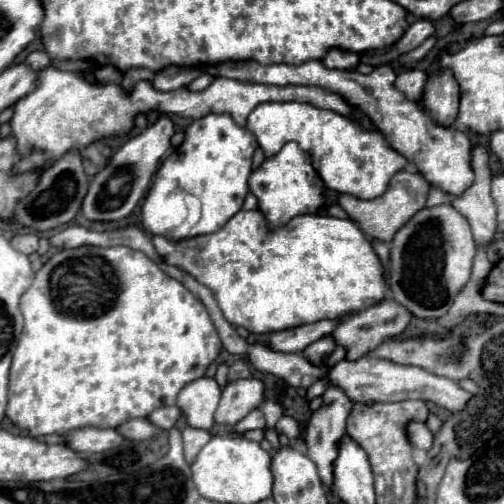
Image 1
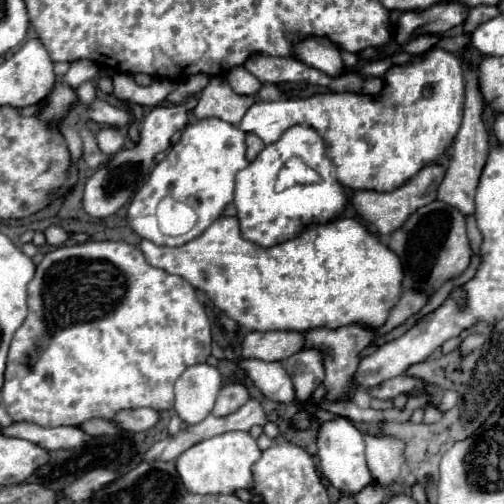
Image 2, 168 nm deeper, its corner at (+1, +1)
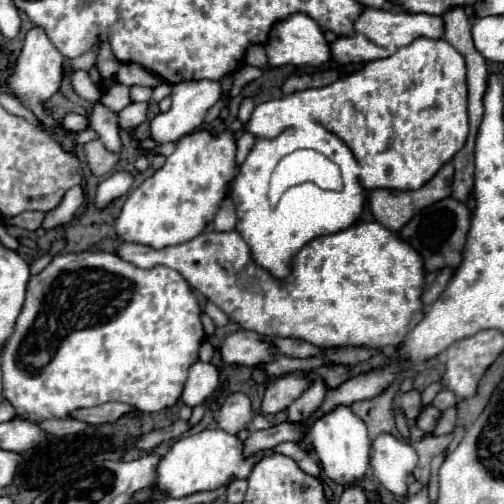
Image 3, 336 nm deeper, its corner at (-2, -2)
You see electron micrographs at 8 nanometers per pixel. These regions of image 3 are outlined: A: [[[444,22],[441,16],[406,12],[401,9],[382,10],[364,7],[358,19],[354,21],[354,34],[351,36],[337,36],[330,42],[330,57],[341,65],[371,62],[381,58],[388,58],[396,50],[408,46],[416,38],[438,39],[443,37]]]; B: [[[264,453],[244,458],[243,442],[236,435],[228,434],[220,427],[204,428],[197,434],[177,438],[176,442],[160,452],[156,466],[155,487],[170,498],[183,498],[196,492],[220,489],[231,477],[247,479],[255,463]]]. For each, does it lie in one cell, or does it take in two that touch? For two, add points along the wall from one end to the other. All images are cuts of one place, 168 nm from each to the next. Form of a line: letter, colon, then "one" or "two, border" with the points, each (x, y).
A: one
B: one

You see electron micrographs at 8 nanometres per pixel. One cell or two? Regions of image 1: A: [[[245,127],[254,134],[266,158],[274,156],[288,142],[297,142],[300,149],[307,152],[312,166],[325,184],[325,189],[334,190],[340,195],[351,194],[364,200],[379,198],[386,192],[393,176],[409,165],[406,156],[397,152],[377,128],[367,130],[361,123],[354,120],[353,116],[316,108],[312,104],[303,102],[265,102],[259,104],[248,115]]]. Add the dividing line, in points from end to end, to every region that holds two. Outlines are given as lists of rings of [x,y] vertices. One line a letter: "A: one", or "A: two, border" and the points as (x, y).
A: one

